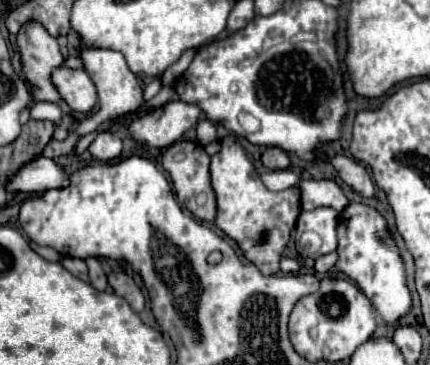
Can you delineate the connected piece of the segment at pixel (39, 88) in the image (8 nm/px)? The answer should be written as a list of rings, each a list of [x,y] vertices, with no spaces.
[[[28,23],[18,35],[18,51],[24,77],[32,85],[34,103],[52,101],[64,115],[72,115],[72,109],[62,101],[50,77],[56,67],[64,65],[64,55],[60,53],[58,41],[48,35],[42,25]]]

